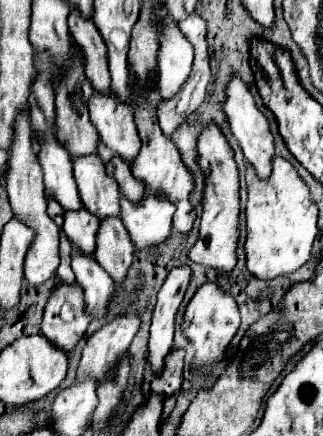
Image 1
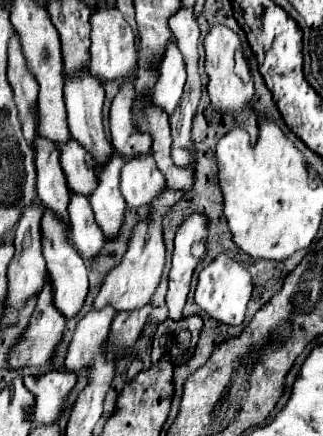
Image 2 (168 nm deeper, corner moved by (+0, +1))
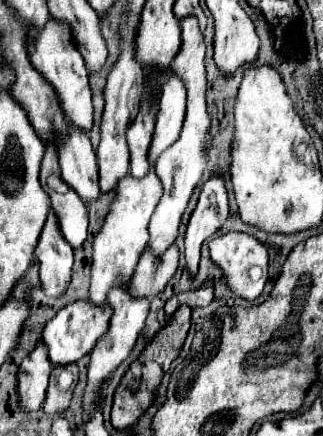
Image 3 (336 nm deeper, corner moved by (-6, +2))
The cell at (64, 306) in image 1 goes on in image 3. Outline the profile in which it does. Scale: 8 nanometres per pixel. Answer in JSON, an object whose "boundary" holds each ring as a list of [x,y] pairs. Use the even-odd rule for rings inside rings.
{"boundary":[[[46,146],[46,150],[44,150],[40,182],[42,182],[42,188],[46,190],[46,194],[50,196],[52,210],[58,216],[62,236],[70,242],[72,248],[80,248],[86,240],[88,210],[86,210],[86,204],[76,194],[76,190],[72,190],[72,186],[68,186],[60,178],[56,146]]]}

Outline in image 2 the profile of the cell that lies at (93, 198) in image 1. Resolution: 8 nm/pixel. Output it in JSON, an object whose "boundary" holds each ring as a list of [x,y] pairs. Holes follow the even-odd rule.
{"boundary":[[[86,71],[78,79],[76,77],[66,77],[64,95],[66,95],[66,111],[68,111],[70,135],[72,135],[72,139],[78,139],[78,143],[82,143],[82,147],[86,147],[86,151],[90,151],[90,155],[94,155],[94,169],[100,171],[110,161],[110,153],[112,153],[112,147],[106,141],[104,127],[102,127],[104,87]]]}

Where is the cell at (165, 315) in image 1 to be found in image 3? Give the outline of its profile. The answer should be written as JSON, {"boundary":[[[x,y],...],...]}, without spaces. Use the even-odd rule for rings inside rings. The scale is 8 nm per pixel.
{"boundary":[[[220,172],[212,174],[208,182],[202,186],[198,204],[190,216],[186,228],[186,242],[184,242],[184,256],[190,276],[194,278],[198,272],[200,248],[202,242],[214,236],[228,216],[228,190],[224,176]]]}

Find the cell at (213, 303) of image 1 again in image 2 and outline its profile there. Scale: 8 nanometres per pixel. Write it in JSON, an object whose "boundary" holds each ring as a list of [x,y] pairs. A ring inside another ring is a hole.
{"boundary":[[[218,255],[200,273],[196,293],[194,293],[194,301],[196,301],[202,315],[214,319],[216,323],[238,327],[244,321],[244,313],[246,313],[246,305],[250,301],[250,293],[252,293],[252,277],[246,271],[246,267],[240,265],[238,261],[234,261],[228,255]]]}

